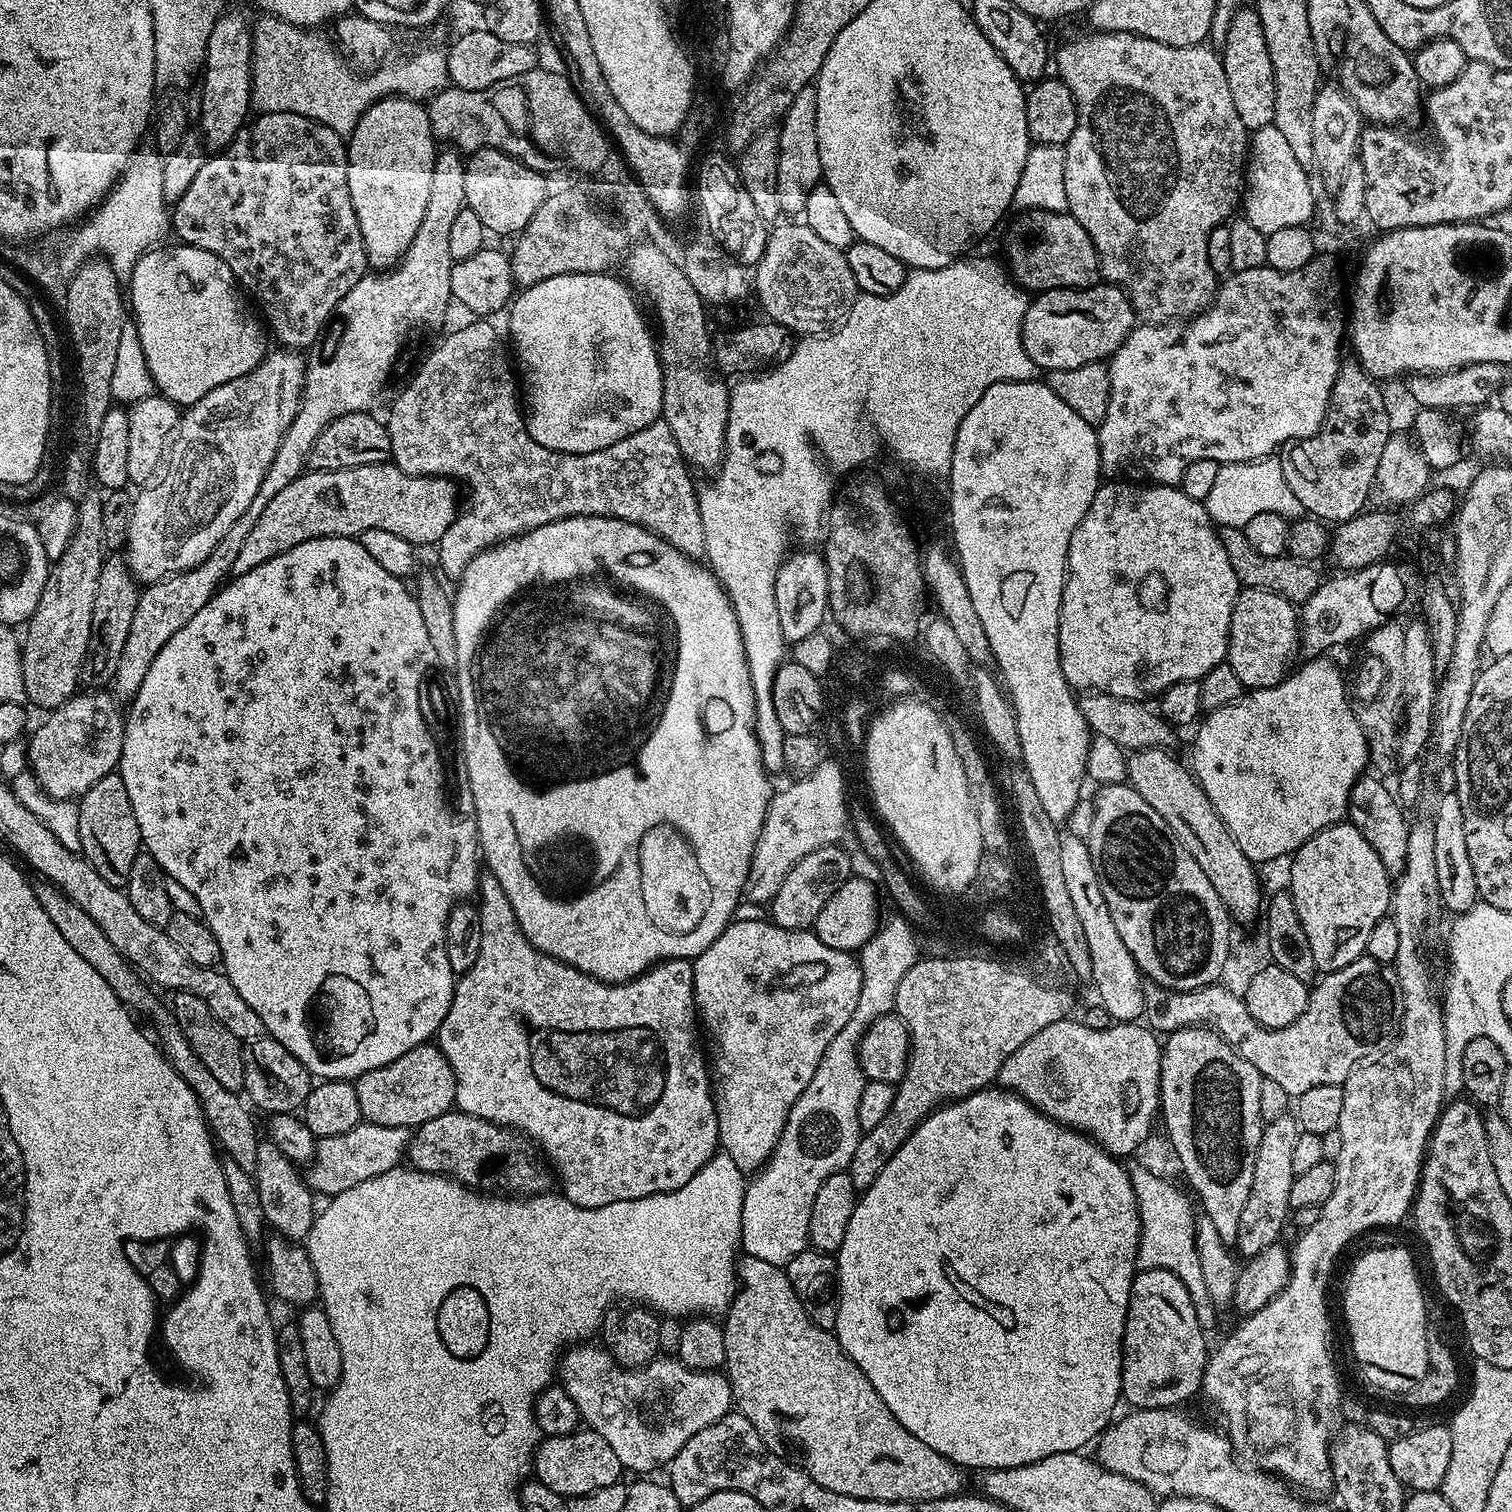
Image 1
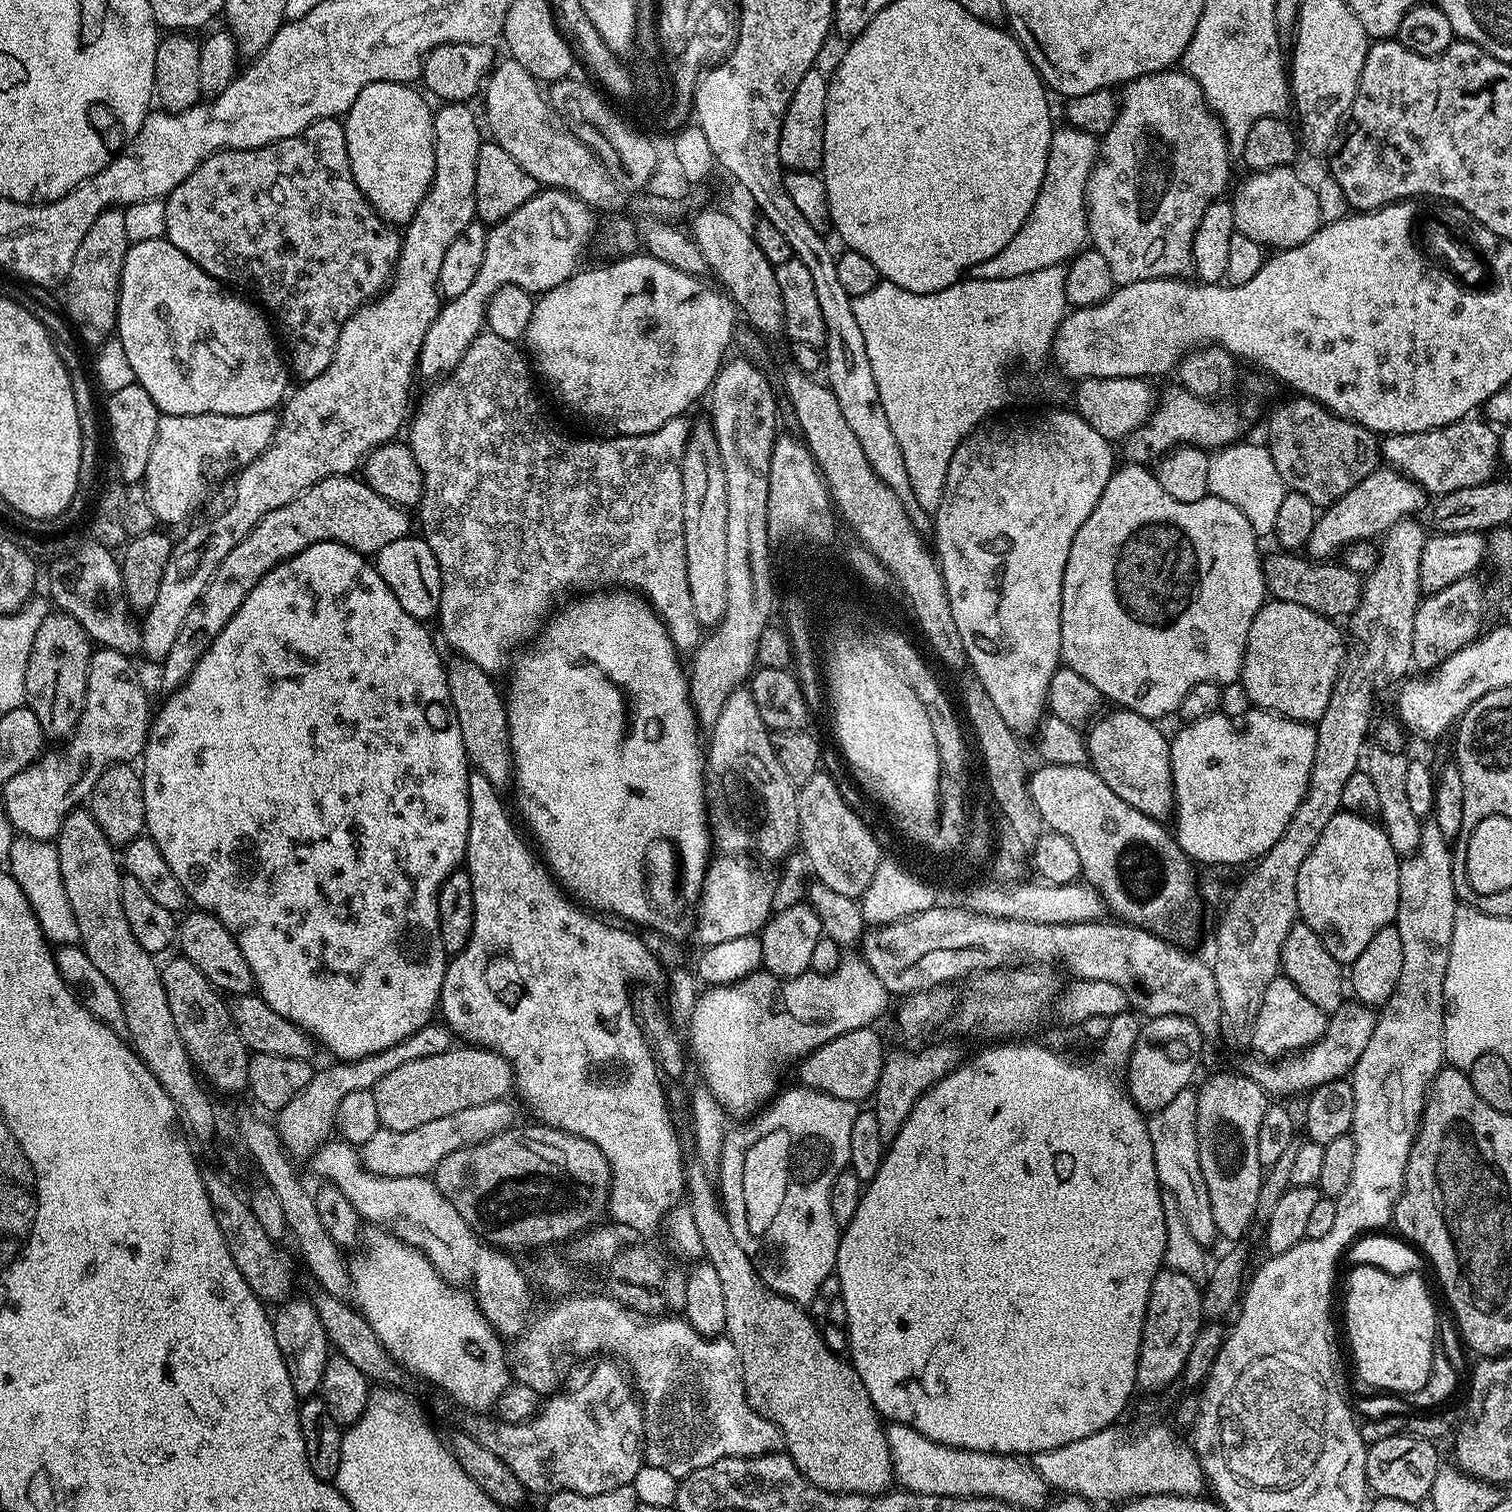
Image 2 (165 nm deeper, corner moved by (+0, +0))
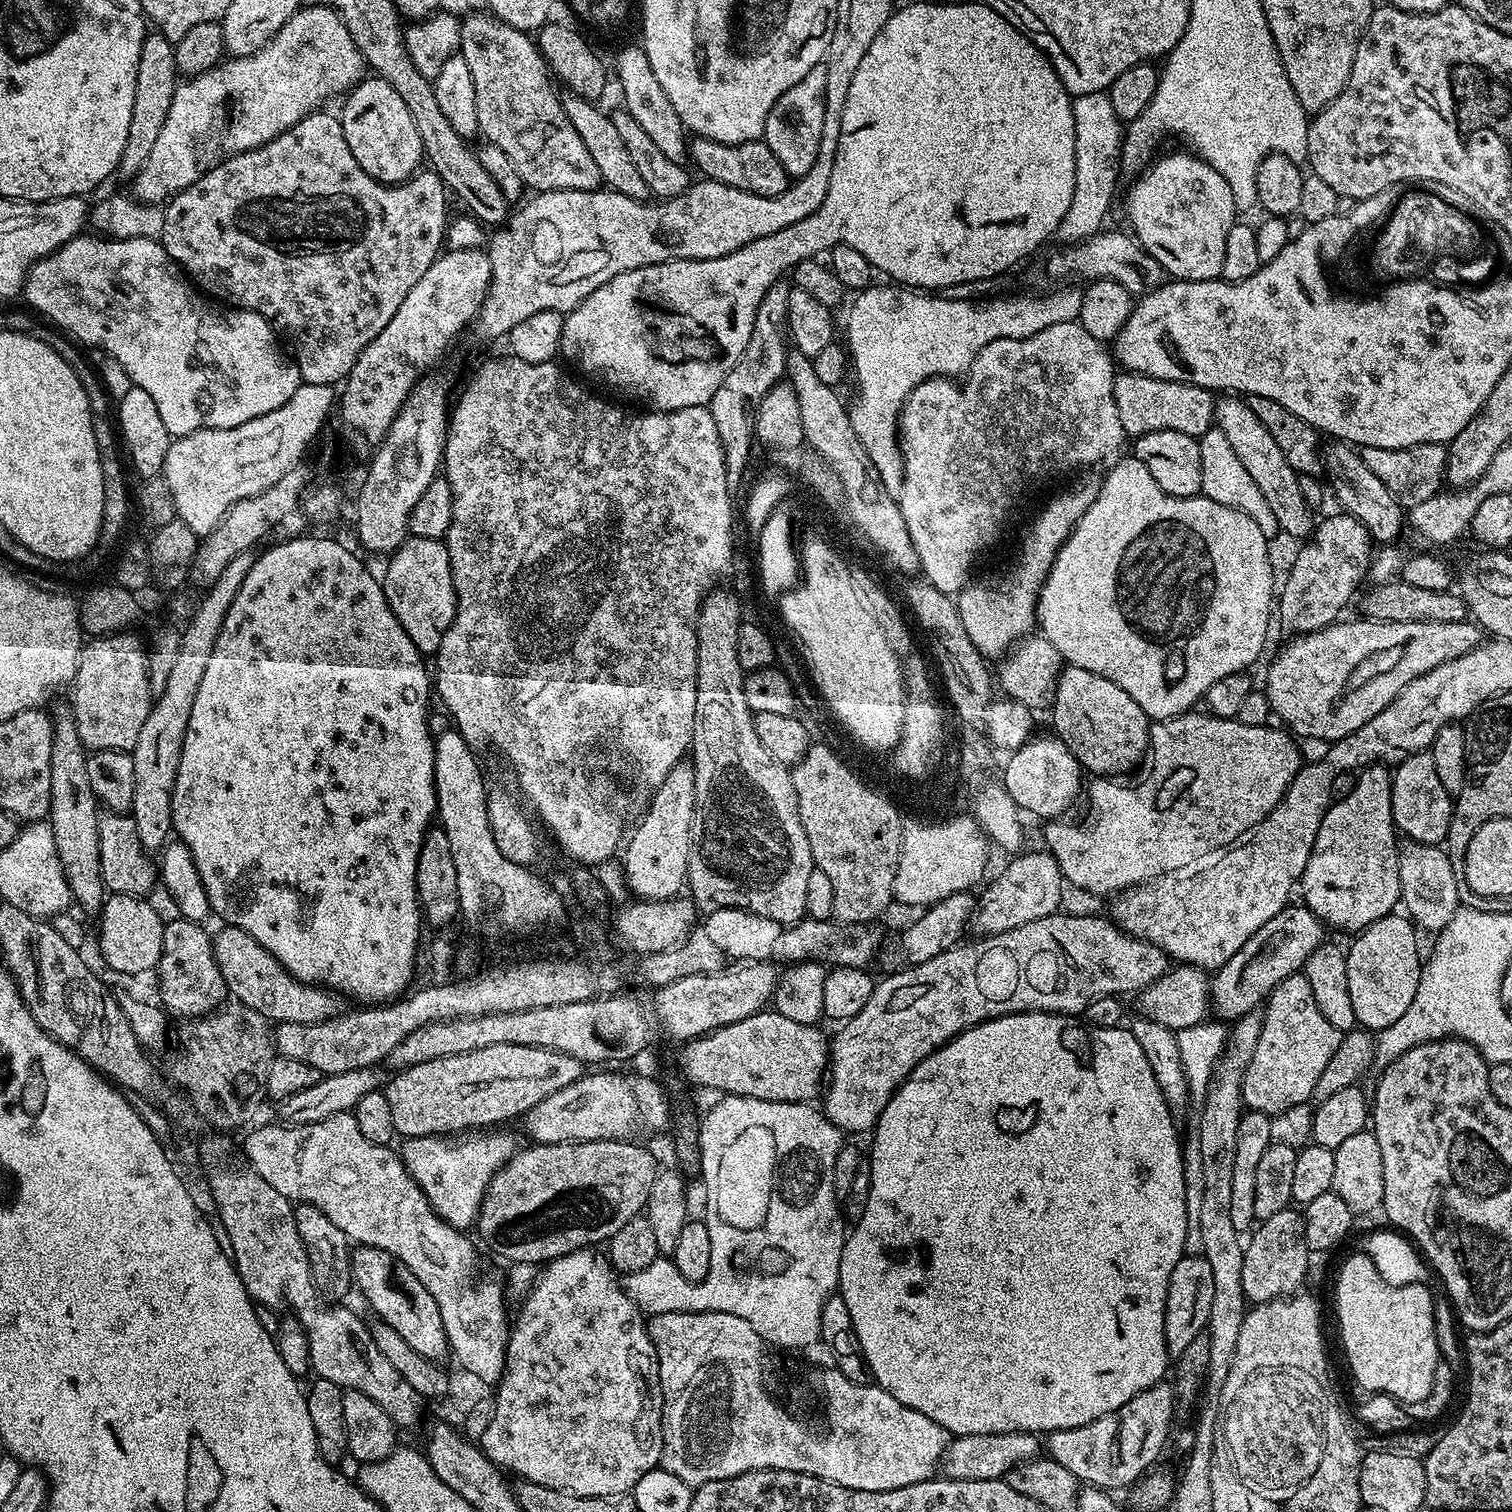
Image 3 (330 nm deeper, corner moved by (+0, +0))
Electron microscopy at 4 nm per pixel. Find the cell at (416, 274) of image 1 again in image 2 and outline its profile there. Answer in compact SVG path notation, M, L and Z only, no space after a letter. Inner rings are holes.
M444 102L439 107L440 109L435 109L432 118L436 135L434 178L414 218L403 229L400 257L387 289L371 302L363 304L342 326L330 366L326 366L326 370L322 370L318 378L303 381L299 385L300 389L287 397L283 405L284 413L279 413L276 433L270 446L253 464L243 465L237 471L240 473L232 484L232 497L229 498L228 505L217 516L190 529L181 540L177 539L173 543L166 570L162 570L162 586L158 590L158 598L154 598L154 606L150 606L142 616L140 652L146 659L163 662L166 654L170 654L170 646L174 646L178 630L182 630L182 622L186 622L186 614L190 614L202 590L206 590L222 558L226 558L226 554L230 554L230 550L234 550L234 546L242 542L242 538L246 538L250 530L254 530L254 526L267 512L278 510L278 506L286 506L286 502L298 498L298 494L310 490L310 486L326 478L353 475L375 448L395 441L399 432L401 435L410 412L408 391L412 388L412 375L415 377L418 372L422 342L426 338L426 330L430 330L430 322L434 322L442 307L442 261L446 258L446 250L450 250L450 242L454 242L454 238L458 238L458 234L462 234L462 230L466 230L466 226L476 220L474 186L478 174L478 150L482 143L480 128L467 103Z

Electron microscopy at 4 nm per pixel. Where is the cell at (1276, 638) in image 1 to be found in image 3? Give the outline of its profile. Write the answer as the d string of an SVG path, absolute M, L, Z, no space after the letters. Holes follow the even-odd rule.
M1344 618L1339 622L1326 625L1319 632L1297 635L1295 638L1289 639L1271 657L1273 658L1272 665L1268 668L1268 677L1265 678L1264 684L1262 684L1262 691L1268 696L1268 701L1272 707L1275 719L1277 721L1280 719L1281 722L1279 721L1279 723L1281 725L1288 724L1284 726L1286 726L1289 733L1295 734L1297 737L1305 736L1308 740L1324 740L1323 742L1346 738L1350 734L1354 734L1354 730L1358 730L1358 726L1366 726L1366 722L1370 722L1370 718L1374 718L1374 714L1382 714L1382 710L1386 710L1386 706L1390 706L1390 702L1394 702L1396 695L1407 684L1414 682L1414 678L1418 678L1422 674L1434 670L1434 666L1438 666L1442 662L1450 662L1454 658L1458 658L1462 654L1474 650L1482 642L1482 629L1480 625L1468 618L1459 620L1458 622L1386 622L1385 620L1359 619L1345 620Z

